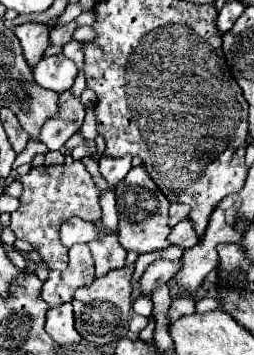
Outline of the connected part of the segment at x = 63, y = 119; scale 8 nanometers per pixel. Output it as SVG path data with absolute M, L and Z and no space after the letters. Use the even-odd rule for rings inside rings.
M65 91L59 95L59 115L45 121L41 127L39 141L47 145L49 151L57 151L65 145L65 141L79 131L81 121L85 117L85 107L79 99L71 95L71 91Z

